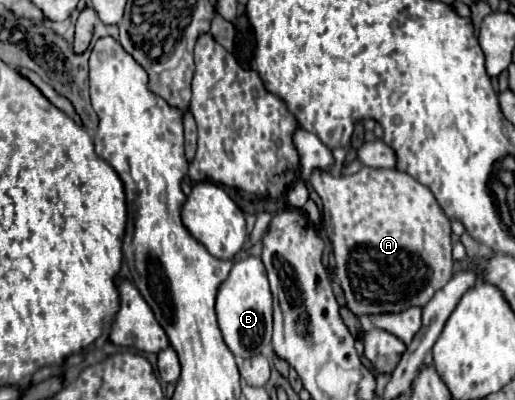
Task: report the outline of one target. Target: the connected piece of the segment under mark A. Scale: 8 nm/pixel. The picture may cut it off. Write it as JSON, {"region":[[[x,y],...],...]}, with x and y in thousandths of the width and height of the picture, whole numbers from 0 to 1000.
{"region":[[[699,420],[687,440],[649,445],[633,425],[610,425],[602,465],[629,510],[629,570],[649,615],[656,695],[672,735],[676,770],[691,785],[777,780],[792,765],[827,765],[831,750],[878,695],[874,550],[854,525],[843,485],[800,440],[773,425]]]}

